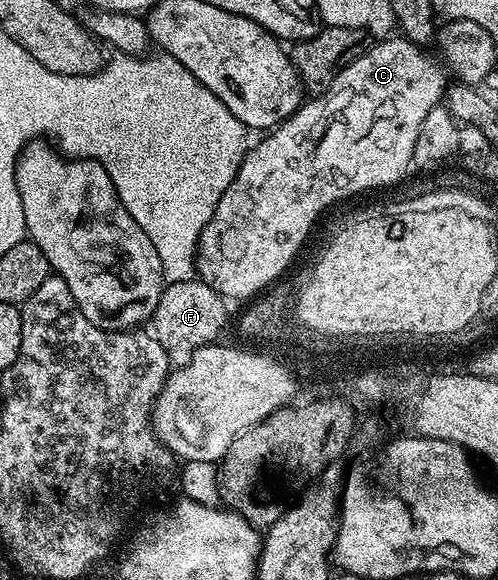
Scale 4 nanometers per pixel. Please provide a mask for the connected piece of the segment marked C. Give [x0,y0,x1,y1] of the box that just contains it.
[196,38,448,301]

